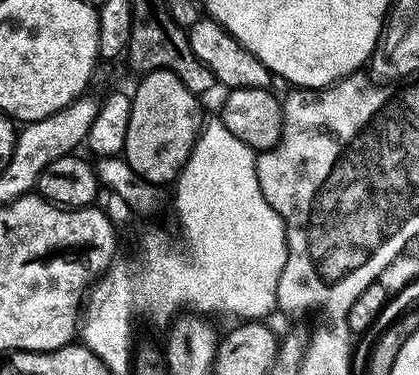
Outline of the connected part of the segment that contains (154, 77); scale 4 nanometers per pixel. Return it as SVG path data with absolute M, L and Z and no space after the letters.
M150 72L131 93L130 130L126 130L123 159L142 178L161 186L175 181L185 162L190 158L192 146L200 137L206 116L200 113L197 93L186 90L177 76L169 72Z

